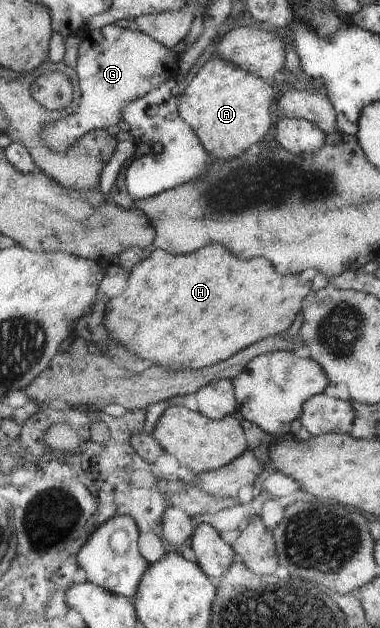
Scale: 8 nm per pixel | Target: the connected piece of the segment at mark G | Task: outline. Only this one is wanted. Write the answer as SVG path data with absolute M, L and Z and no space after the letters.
M110 24L101 29L88 30L87 37L78 48L75 70L83 92L80 108L68 118L62 118L51 127L51 137L46 146L54 152L66 154L88 132L110 128L122 122L122 110L126 104L150 94L162 84L170 82L178 73L178 58L164 44L134 26L122 28Z

